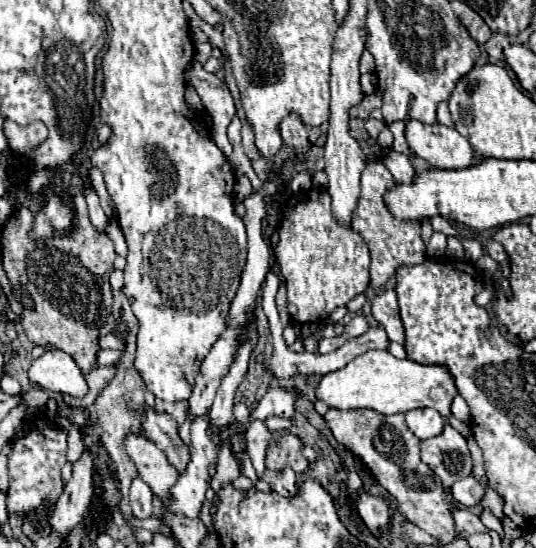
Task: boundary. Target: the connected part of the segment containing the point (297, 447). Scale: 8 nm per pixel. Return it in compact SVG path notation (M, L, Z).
M286 431L278 437L274 447L268 447L266 453L266 469L282 473L286 467L294 469L298 475L306 475L310 471L310 463L302 455L302 441Z

